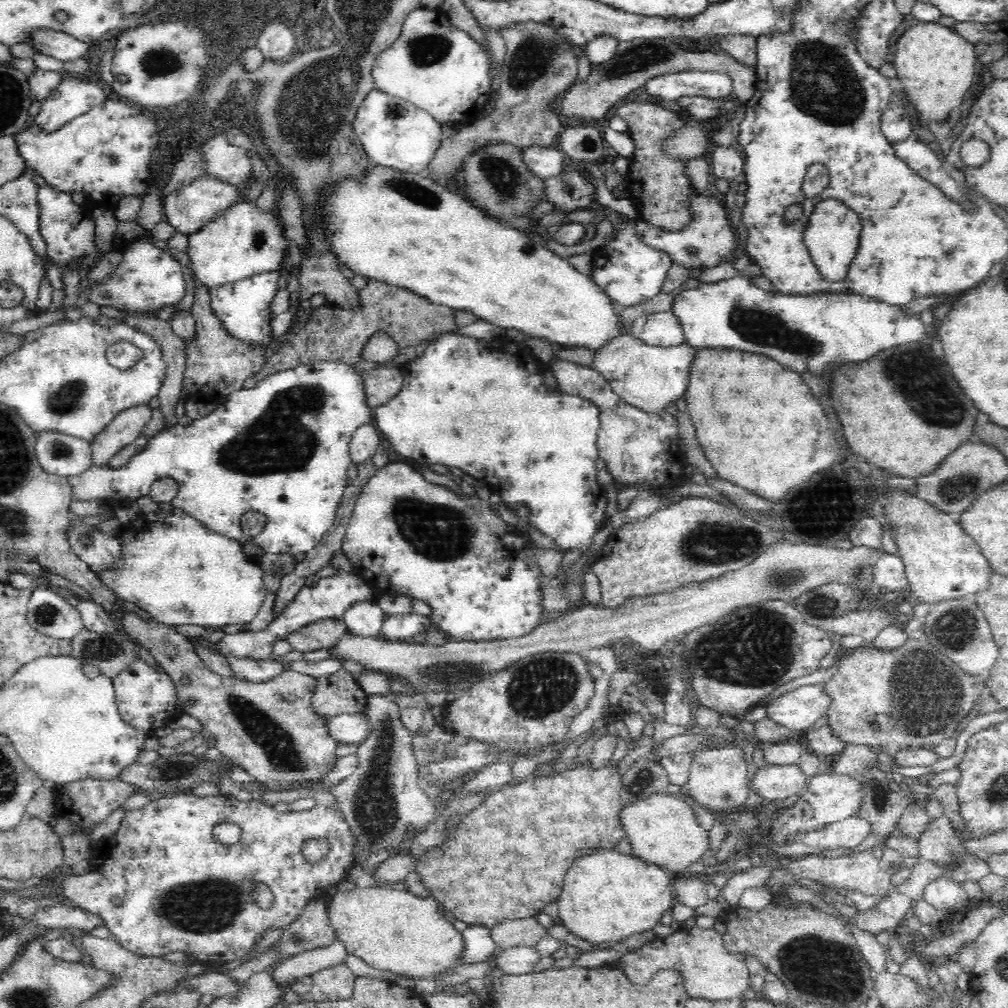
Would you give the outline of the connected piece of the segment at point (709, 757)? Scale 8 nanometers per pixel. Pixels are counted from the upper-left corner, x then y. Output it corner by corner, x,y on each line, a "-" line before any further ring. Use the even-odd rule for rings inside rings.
729,744
724,748
696,751
687,780
692,800
715,813
742,809
749,789
749,786
746,785
748,764
744,760
744,756
743,750
736,744

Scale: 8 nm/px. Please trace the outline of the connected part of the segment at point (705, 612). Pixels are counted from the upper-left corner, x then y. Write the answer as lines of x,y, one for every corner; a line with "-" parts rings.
774,542
746,566
724,573
718,578
704,580
704,582
691,582
672,590
672,592
653,594
649,597
628,597
620,606
610,609
602,605
594,605
588,602
580,602
571,606
561,617
555,618
551,622
538,625
534,632
520,636
518,638
506,638
495,641
448,641
441,646
430,646
424,643
410,643
407,641
388,641
376,636
362,636
347,632
336,643
330,647
332,656
336,660
356,660
364,666
365,670
377,670
384,674
389,674
390,678
401,678
407,685
408,692
420,693
420,691
432,692
451,692
458,698
464,696
469,689
478,682
488,679
492,674
508,668
510,664
522,660
534,654
544,654
546,652
558,653
580,653
592,650
592,648
610,647
612,644
618,645
619,642
634,642
641,652
661,653
668,649
672,641
678,636
686,636
696,628
708,626
718,622
722,616
746,608
752,604
762,604
766,600
784,600
788,604
795,605
796,598
802,596
804,592
814,590
818,586
838,582
840,584
854,584
858,572
870,566
871,568
882,558
886,552
880,547
853,547
847,549
830,548
826,546
812,546
812,544
790,544
790,542

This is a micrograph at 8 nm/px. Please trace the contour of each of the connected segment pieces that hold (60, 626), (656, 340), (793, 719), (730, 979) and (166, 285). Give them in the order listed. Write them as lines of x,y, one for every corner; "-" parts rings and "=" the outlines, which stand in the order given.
48,584
45,588
32,591
27,606
27,619
38,633
52,638
71,640
85,629
78,609
=
671,310
640,316
631,328
631,336
650,346
667,347
685,343
682,325
=
820,683
800,686
770,702
766,708
768,718
777,724
792,731
806,731
828,715
831,705
832,698
=
694,923
666,938
655,938
639,949
627,952
616,966
637,985
648,984
660,970
678,970
686,982
688,996
692,998
719,1001
740,998
741,994
751,990
749,971
742,957
726,950
723,936
713,927
700,928
=
139,239
130,243
124,242
117,247
123,252
123,260
118,270
107,277
100,285
95,284
89,290
89,301
100,306
112,306
132,313
152,313
163,306
176,306
186,290
186,280
182,273
182,264
169,252
156,248
147,239

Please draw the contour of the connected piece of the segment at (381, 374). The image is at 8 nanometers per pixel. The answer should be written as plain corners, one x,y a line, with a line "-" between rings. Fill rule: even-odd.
400,367
375,368
362,374
366,403
370,408
376,408
387,403
402,390
404,377

